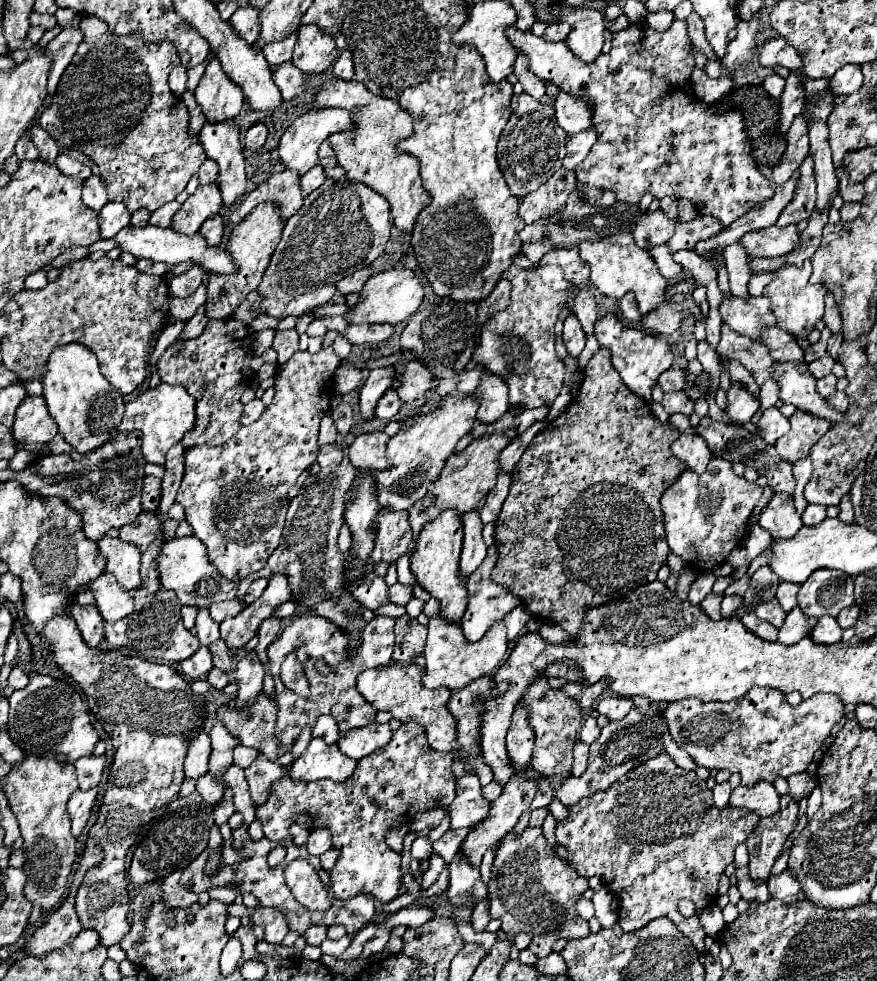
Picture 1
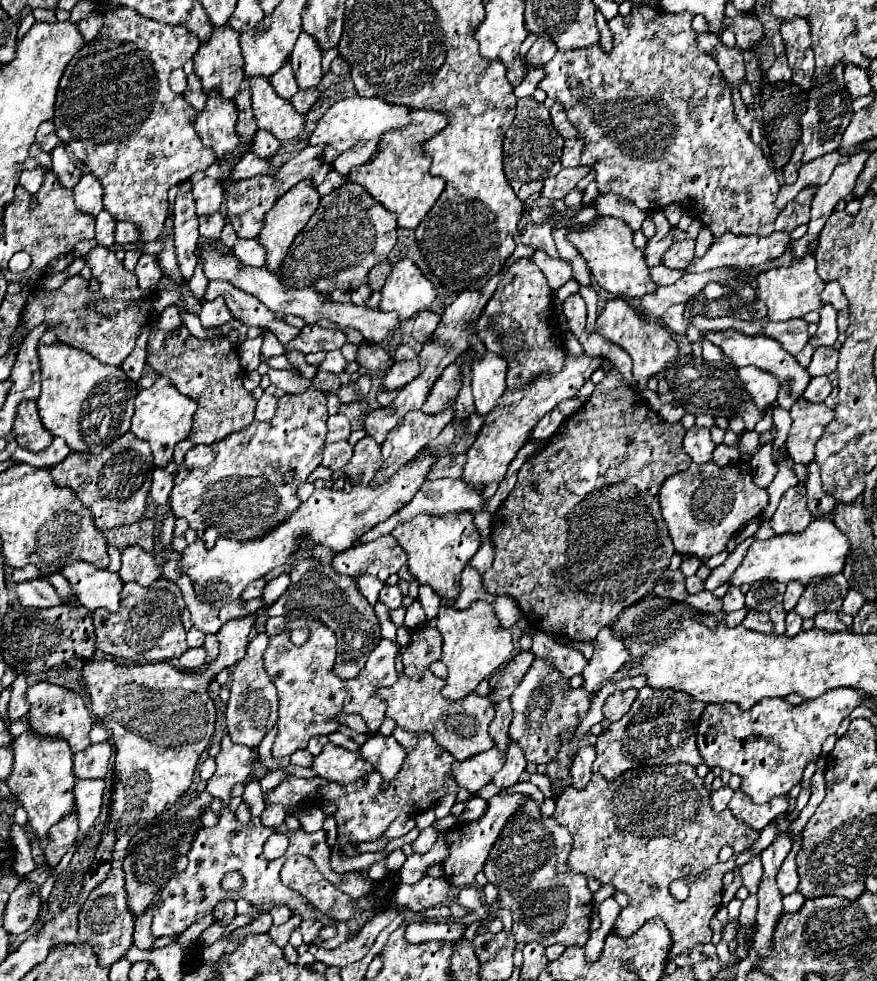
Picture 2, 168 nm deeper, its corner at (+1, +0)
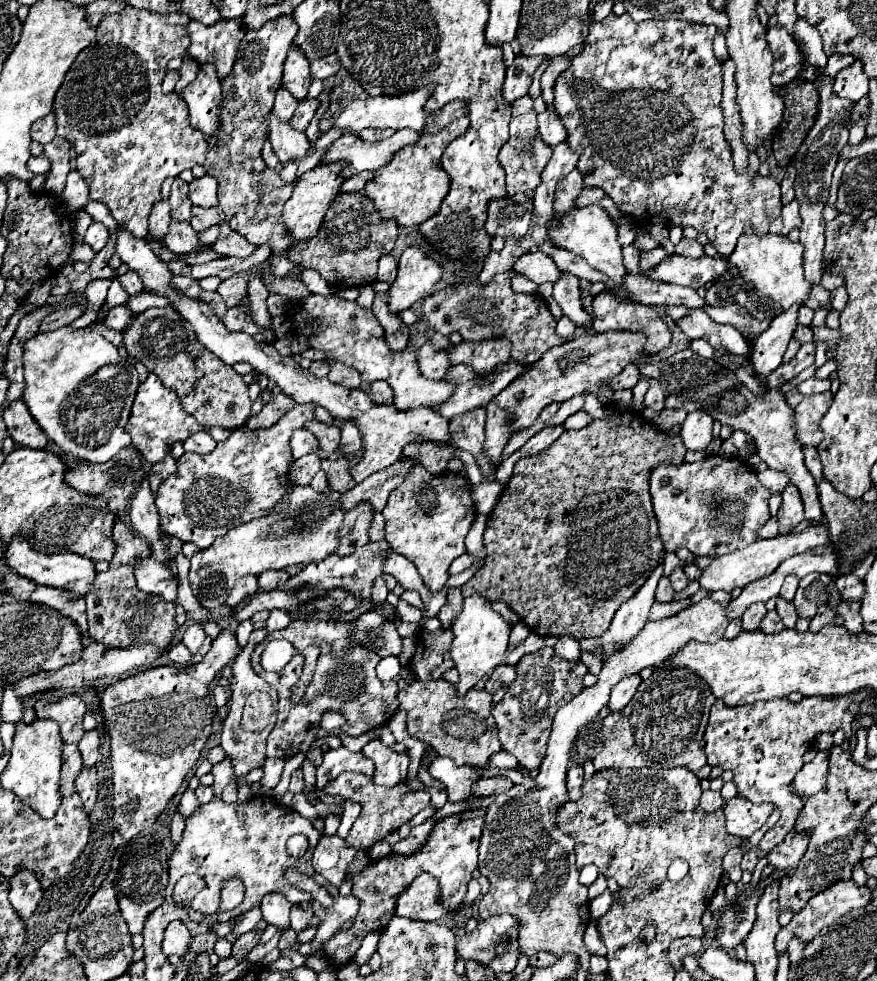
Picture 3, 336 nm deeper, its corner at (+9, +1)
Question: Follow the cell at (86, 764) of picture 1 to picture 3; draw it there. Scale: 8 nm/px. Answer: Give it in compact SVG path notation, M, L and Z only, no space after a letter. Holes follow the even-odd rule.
M87 731L83 739L79 741L79 751L83 757L85 767L93 767L99 757L99 748L101 745L101 736L98 731Z

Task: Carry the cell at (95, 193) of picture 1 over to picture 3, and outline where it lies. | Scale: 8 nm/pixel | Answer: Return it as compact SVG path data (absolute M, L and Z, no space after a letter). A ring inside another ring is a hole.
M75 169L67 177L63 199L65 199L65 206L73 211L79 211L89 199L89 187L87 187L83 176L79 175L79 171L75 171Z

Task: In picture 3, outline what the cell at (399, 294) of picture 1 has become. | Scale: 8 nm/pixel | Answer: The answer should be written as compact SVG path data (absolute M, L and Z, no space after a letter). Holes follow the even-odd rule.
M409 247L399 259L397 279L389 287L389 311L401 313L431 295L441 279L441 267L419 247Z

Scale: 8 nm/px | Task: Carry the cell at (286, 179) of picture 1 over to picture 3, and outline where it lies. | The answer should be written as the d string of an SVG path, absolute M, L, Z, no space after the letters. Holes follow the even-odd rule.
M401 129L395 131L395 135L391 135L389 139L369 145L355 135L343 135L327 147L321 163L345 161L347 165L343 169L343 177L351 177L357 171L375 171L383 167L383 163L389 163L391 155L399 151L403 145L415 143L417 137L419 137L417 131Z

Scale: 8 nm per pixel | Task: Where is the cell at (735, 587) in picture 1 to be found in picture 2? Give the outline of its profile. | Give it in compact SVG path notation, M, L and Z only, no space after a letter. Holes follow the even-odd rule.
M729 588L729 592L723 596L723 610L729 614L729 612L735 612L735 610L741 610L745 608L745 596L739 588Z

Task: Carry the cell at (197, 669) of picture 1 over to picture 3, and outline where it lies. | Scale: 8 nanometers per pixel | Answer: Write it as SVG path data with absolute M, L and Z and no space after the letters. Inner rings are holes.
M177 643L169 649L169 659L175 663L175 665L189 665L191 661L191 651L183 645L183 643Z

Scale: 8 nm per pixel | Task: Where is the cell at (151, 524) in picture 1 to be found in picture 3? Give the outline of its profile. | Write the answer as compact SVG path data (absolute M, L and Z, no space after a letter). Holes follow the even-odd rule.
M115 521L113 525L113 543L115 543L115 555L109 563L111 569L117 569L121 565L133 565L137 557L151 555L149 543L123 521Z

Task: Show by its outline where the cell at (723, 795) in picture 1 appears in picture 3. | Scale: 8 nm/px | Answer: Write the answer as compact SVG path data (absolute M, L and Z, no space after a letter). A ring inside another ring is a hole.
M703 791L703 795L701 795L701 809L705 809L705 811L717 811L717 809L721 809L723 807L723 797L721 797L721 793L719 791Z

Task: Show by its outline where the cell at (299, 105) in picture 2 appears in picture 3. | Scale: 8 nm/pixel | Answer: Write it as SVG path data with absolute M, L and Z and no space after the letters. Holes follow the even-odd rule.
M303 99L303 101L299 101L299 105L297 105L295 113L293 113L291 125L293 125L297 131L305 131L307 125L311 123L311 119L315 117L319 105L321 105L319 99Z

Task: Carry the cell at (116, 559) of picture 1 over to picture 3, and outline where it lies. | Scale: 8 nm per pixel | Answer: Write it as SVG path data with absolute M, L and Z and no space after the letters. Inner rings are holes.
M139 557L133 565L133 573L135 573L137 587L141 591L159 593L167 601L175 601L175 597L177 597L177 579L175 579L175 573L169 567L165 567L157 559L151 559L151 557L141 559Z

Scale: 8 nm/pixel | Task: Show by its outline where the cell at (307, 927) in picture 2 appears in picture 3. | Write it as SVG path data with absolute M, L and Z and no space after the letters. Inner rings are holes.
M297 905L291 907L291 929L293 929L295 933L305 931L305 929L311 925L311 919L313 919L313 911L299 909Z

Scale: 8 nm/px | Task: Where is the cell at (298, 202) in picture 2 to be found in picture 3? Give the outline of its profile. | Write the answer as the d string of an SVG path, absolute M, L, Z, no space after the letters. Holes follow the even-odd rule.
M329 163L329 165L317 165L315 169L303 173L299 177L299 181L295 183L295 189L291 193L291 197L287 199L285 207L283 207L283 213L281 213L281 221L285 225L285 231L291 239L291 243L299 243L299 241L307 241L311 237L315 237L321 221L323 221L323 215L327 211L327 207L331 205L331 199L339 193L339 187L341 187L341 177L339 177L339 171L341 171L343 163Z

